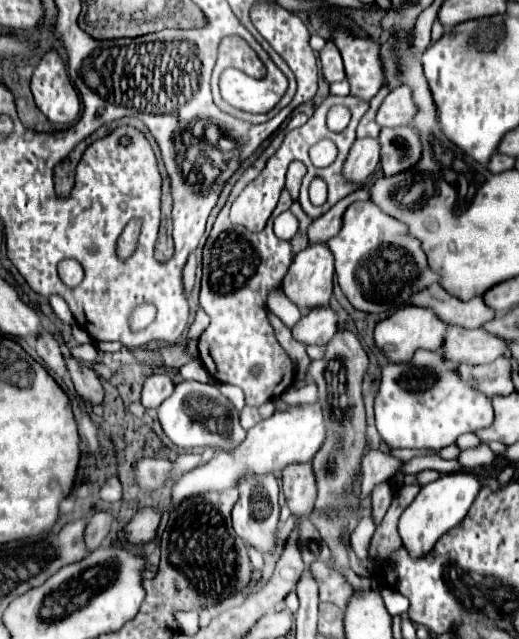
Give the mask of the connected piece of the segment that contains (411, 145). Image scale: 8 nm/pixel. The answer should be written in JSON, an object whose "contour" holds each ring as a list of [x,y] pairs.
{"contour":[[[412,126],[382,128],[380,164],[384,176],[396,176],[414,168],[422,158],[422,140]]]}

